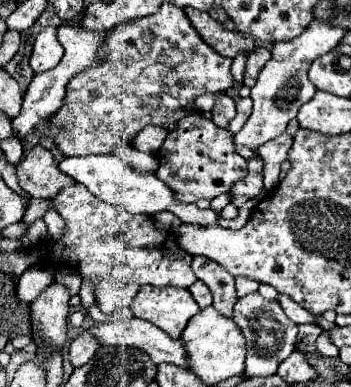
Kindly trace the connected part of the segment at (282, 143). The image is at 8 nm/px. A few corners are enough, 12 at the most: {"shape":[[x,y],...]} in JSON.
{"shape":[[292,136],[258,148],[264,160],[264,188],[278,184],[280,164],[288,158]]}

